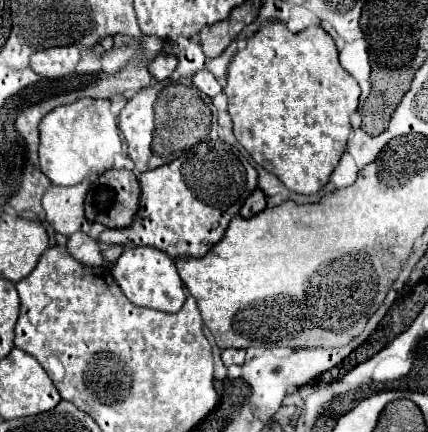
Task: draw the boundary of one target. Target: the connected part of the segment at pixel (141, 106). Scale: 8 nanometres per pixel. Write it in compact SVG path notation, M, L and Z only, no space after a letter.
M156 82L136 96L132 96L120 112L120 130L128 144L128 156L132 158L138 172L154 170L166 164L164 158L158 158L150 150L150 138L154 132L154 100L158 90L162 90L162 82Z

